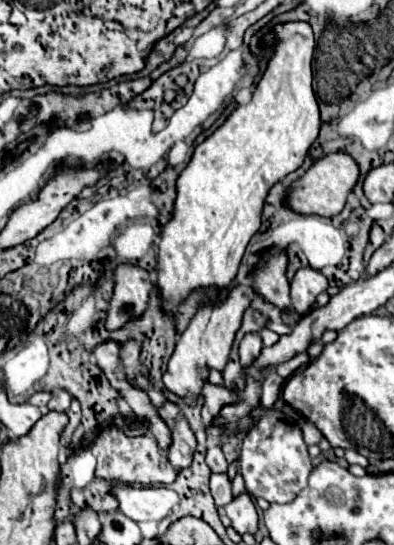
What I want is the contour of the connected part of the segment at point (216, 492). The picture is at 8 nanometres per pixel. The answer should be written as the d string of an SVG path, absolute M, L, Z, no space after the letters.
M212 474L210 476L210 490L216 500L216 506L226 506L232 498L232 482L228 474Z

